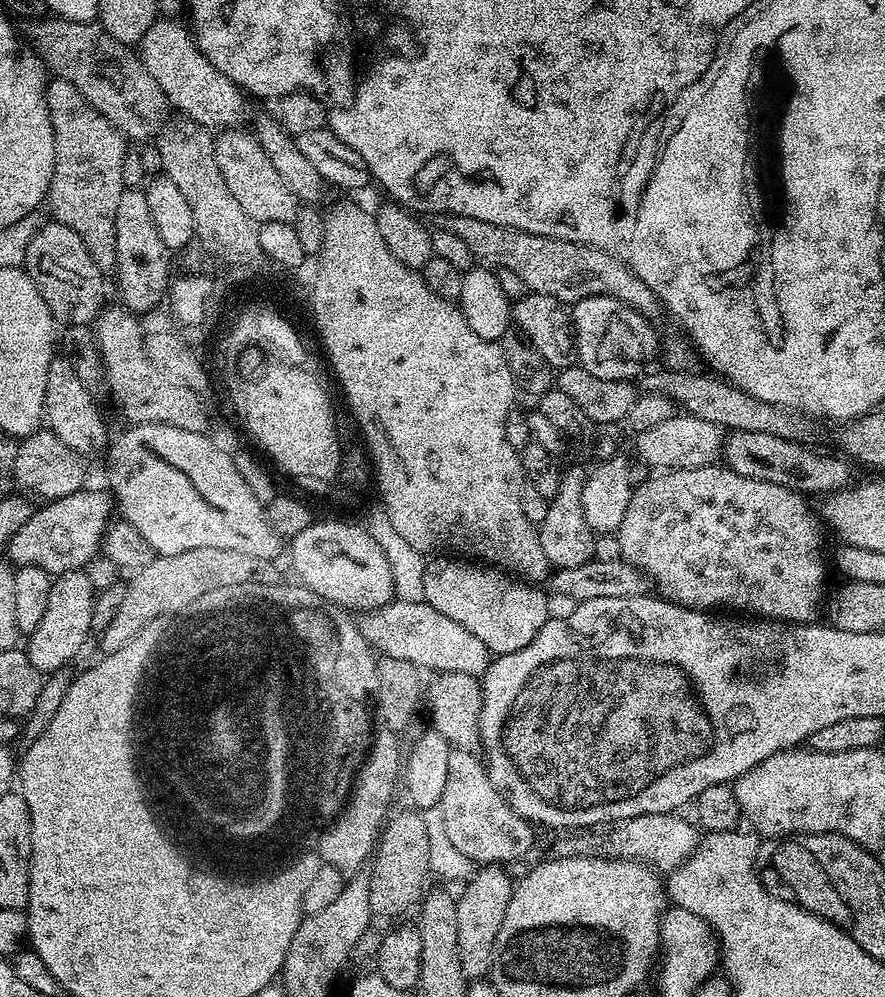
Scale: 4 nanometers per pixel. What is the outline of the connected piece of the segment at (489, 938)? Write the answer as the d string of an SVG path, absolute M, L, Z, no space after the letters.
M500 866L477 867L463 885L464 893L456 900L458 958L462 961L462 974L466 974L469 981L485 979L492 971L494 942L498 930L502 930L502 918L506 918L506 906L510 906L514 887L513 877L508 877L504 870Z

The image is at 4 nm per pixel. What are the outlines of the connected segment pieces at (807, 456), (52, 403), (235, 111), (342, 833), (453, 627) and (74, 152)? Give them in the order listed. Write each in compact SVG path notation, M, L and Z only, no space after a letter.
M732 432L724 441L722 460L734 474L742 478L774 482L801 494L839 492L853 483L853 465L847 459L839 455L823 456L822 453L808 447L812 446L798 440L774 438L774 434Z
M53 357L49 361L46 398L42 401L47 425L67 448L82 458L98 453L101 455L110 442L110 436L108 440L108 426L94 396L95 393L79 378L69 357Z
M157 18L147 30L145 36L138 43L138 55L144 61L146 70L158 82L158 86L164 91L164 99L169 105L177 108L181 117L193 120L195 124L204 125L205 129L227 130L241 123L244 116L244 100L246 96L230 78L226 78L217 70L200 50L193 33L180 25L181 21L176 18Z
M381 727L379 731L380 733L376 732L371 737L371 743L359 771L355 774L346 803L336 819L324 829L319 840L323 863L334 866L345 874L361 871L369 863L382 825L393 807L392 795L396 792L396 784L398 788L398 781L402 776L401 737L389 728Z
M396 598L382 608L374 608L363 613L358 629L365 643L390 658L402 658L404 662L414 662L422 670L428 668L432 674L453 672L454 674L470 674L477 678L487 673L494 663L494 654L478 638L478 634L470 634L466 626L458 626L454 618L446 618L434 606L424 600L406 602Z
M49 79L46 106L54 126L54 174L46 197L55 223L70 226L90 250L90 258L108 274L116 267L116 215L118 198L124 193L122 164L126 151L125 137L70 82Z

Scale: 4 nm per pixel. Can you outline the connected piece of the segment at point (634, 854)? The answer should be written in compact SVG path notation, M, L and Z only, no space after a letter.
M650 814L633 816L630 820L617 823L604 840L603 855L622 860L639 860L657 873L670 874L695 852L698 843L697 829L678 817L676 814Z

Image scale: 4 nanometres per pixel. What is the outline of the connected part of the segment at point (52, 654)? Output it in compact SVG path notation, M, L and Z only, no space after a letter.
M87 571L63 572L55 577L50 586L50 598L46 601L46 611L42 622L27 633L26 651L30 666L41 674L47 674L59 668L69 667L85 651L89 643L88 632L93 631L92 612L96 608L97 589L93 588Z

